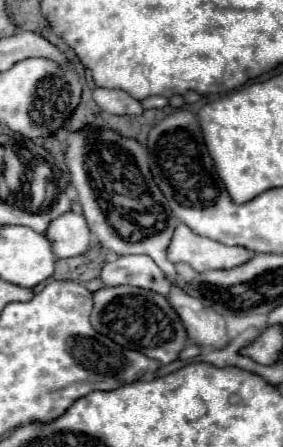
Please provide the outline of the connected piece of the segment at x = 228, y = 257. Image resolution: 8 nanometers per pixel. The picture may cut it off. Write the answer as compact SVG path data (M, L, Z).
M179 223L167 257L173 263L183 261L195 271L209 271L243 265L245 261L249 261L249 257L253 257L253 253L245 247L227 247L209 237L201 237L193 233L185 223Z

